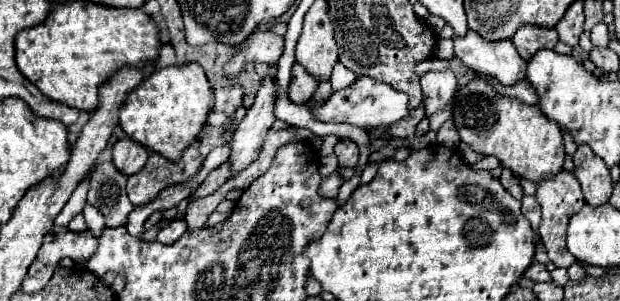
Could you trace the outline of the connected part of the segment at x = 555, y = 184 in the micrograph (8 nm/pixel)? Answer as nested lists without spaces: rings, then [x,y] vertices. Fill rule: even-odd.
[[[563,170],[563,172],[559,172],[559,176],[553,176],[551,180],[543,180],[543,184],[537,186],[535,198],[541,204],[541,214],[543,214],[543,220],[539,226],[539,238],[549,254],[549,260],[559,268],[569,268],[575,262],[575,256],[571,256],[571,252],[567,252],[567,244],[565,244],[567,224],[569,224],[569,218],[573,214],[577,214],[585,204],[579,182],[575,180],[573,174]]]

